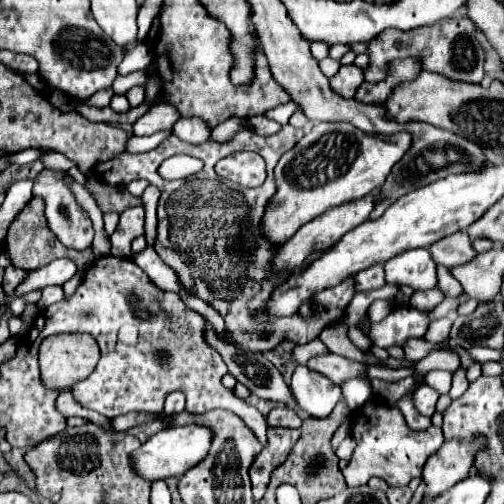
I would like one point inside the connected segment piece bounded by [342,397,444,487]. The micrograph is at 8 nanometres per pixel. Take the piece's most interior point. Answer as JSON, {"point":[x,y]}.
{"point":[387,448]}

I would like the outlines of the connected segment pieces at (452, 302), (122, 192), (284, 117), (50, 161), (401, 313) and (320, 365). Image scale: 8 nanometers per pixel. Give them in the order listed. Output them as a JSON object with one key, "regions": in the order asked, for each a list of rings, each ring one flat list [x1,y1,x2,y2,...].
{"regions":[[[464,292,460,297,450,299,444,299,439,305,437,305,431,312,430,312,430,321,435,321,441,319,447,315,449,310,458,308,458,306,462,303,465,298,467,297,466,293]],[[88,179,88,191,94,195,96,203,100,205,100,209,106,211,116,211,122,213,126,207,130,205,140,205,140,197,130,195,124,187,110,187,104,183,98,183,96,179]],[[288,101,288,103,284,103,284,105,278,105,278,107,270,109,270,111,266,113,266,117,278,121,280,125,286,125,288,119,292,117,292,113,296,113,298,109,300,109,300,105,298,105,296,101]],[[52,151,50,155,46,155,46,159,42,159,42,163,46,165,46,167,62,167,62,169,72,169,72,167,76,167,72,161,68,161,62,153,58,153,58,151]],[[396,307,384,321,372,323,368,337,376,347,404,345,410,337,424,337,428,329,428,313,412,307]],[[336,353,314,357,306,365,308,365,308,369,322,373,324,377,328,377,336,385,340,385,342,381,352,379,352,377,362,377,364,379,364,369,366,369,366,365,350,361,346,357,340,357]]]}

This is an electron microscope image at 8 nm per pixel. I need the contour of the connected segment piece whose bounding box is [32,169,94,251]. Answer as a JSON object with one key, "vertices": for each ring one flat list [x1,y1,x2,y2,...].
{"vertices":[[44,169,36,179,34,179,34,187,32,187,32,195,34,197,42,197,46,203,46,221,50,231,56,235,56,239,68,247,68,249,88,249,92,245,94,239,94,229,92,229,92,221,88,217,88,213,76,203,74,193,70,191,70,187,62,181,62,175,66,175,66,171,54,171,54,169]]}

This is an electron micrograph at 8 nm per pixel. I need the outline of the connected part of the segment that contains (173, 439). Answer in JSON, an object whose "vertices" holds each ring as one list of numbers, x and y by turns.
{"vertices":[[196,423,174,425,170,429,164,429,156,435,152,435,138,451,134,451,134,455,130,459,134,463,134,469,150,481,158,481,158,479,166,479,166,477,182,477,190,467,198,465,208,455,210,445,212,445,210,427,202,427]]}

